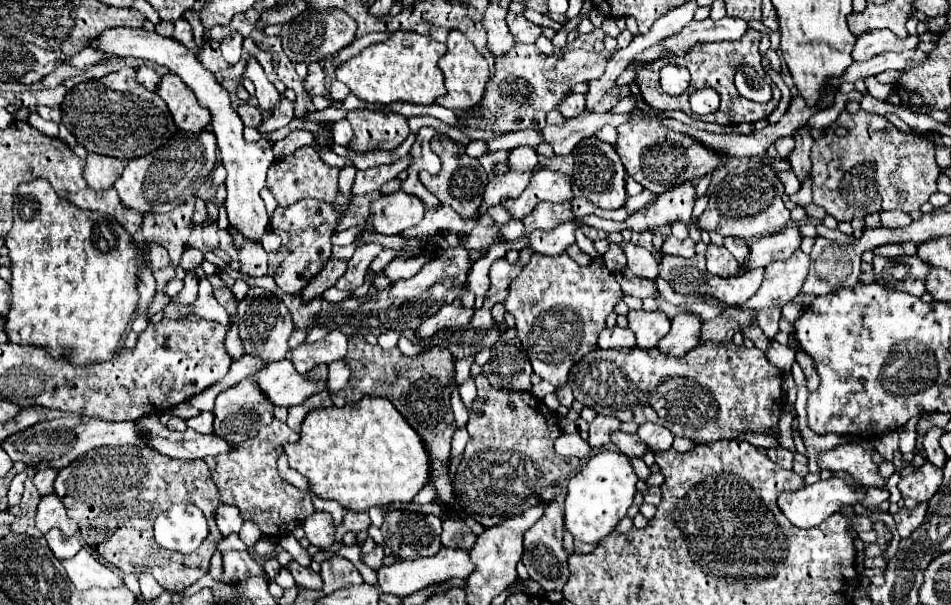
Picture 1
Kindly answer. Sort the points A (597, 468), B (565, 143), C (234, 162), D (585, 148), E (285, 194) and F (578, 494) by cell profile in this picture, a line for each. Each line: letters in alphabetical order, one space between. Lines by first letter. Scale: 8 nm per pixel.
A F
B
C
D
E

